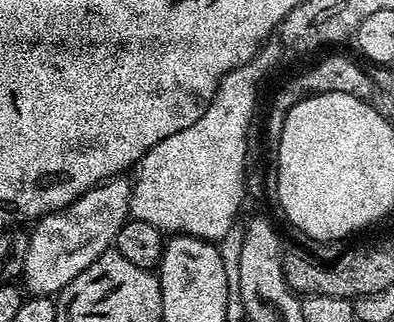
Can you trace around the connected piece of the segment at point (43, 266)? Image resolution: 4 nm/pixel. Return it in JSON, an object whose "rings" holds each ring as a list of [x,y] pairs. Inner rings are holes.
{"rings":[[[115,176],[92,186],[72,204],[63,210],[53,210],[33,223],[34,231],[28,234],[28,252],[24,256],[21,281],[26,281],[25,289],[34,296],[56,296],[88,264],[106,253],[114,245],[116,232],[131,217],[129,208],[131,183],[126,178]]]}

